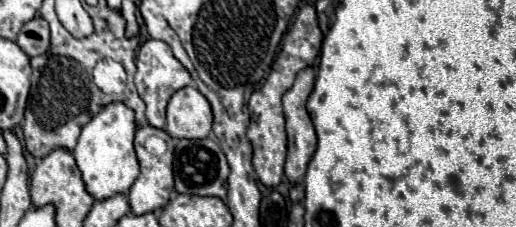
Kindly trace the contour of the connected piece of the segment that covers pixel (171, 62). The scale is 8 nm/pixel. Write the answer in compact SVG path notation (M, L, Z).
M148 39L140 45L138 57L136 57L136 67L138 67L138 71L136 71L136 77L134 77L134 85L138 89L138 95L146 103L146 119L152 127L164 129L168 99L178 89L194 85L194 81L192 81L190 73L186 71L186 67L172 55L170 45L164 43L164 41L158 41L158 39Z

